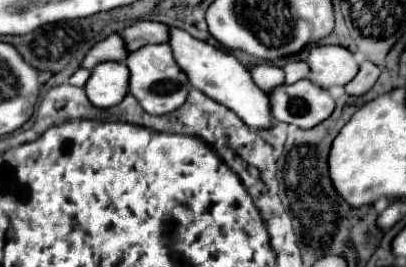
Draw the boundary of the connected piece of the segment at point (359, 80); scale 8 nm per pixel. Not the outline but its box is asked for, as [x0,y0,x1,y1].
[344,62,380,96]

